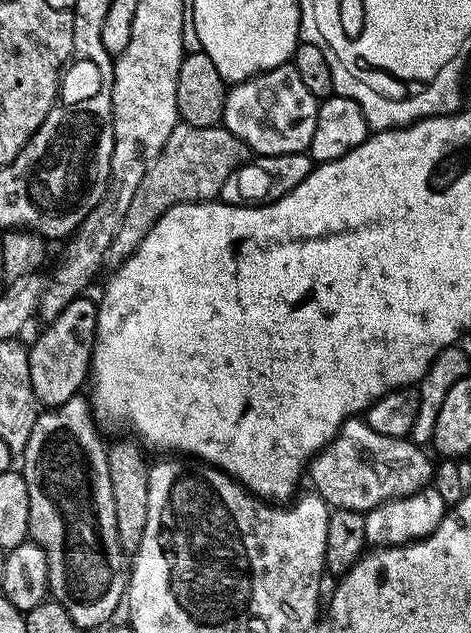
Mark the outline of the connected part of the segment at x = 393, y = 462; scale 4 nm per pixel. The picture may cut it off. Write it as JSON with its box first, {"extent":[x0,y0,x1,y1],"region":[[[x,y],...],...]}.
{"extent":[308,418,436,513],"region":[[[365,418],[346,419],[335,439],[311,459],[308,479],[314,482],[313,490],[316,494],[325,503],[329,503],[331,508],[352,509],[365,513],[376,509],[376,505],[384,505],[393,499],[408,497],[421,487],[431,486],[436,463],[422,451],[425,450],[409,438],[397,439],[396,437],[384,437],[384,433],[376,433],[376,429],[366,424]]]}

